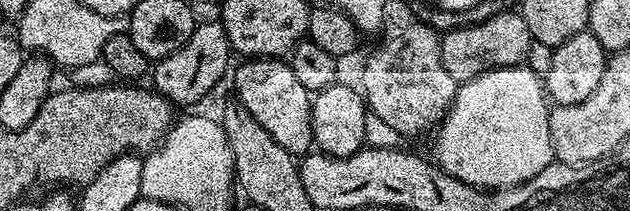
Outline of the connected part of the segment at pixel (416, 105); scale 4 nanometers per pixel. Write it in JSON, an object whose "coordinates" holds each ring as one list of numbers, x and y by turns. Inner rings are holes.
{"coordinates":[[414,24,389,38,384,49,372,51,371,58,363,65,361,84,370,116,389,123,404,138,430,134,439,126,451,108,457,88,453,75,441,63,440,34,425,24]]}

